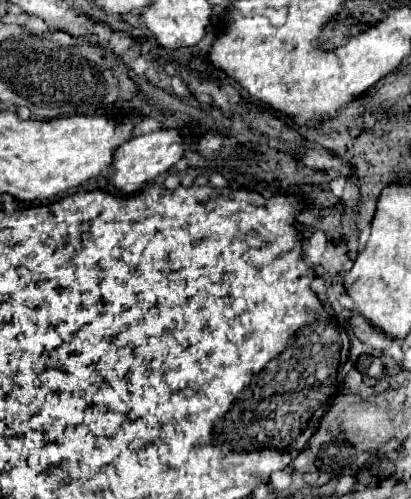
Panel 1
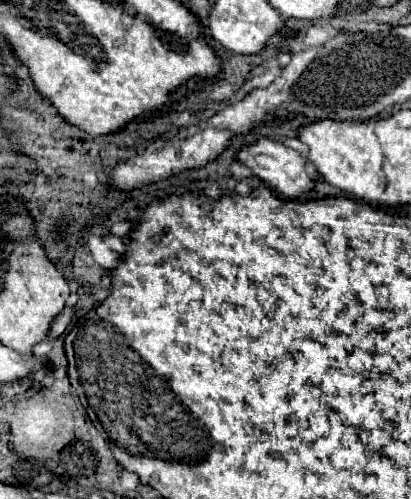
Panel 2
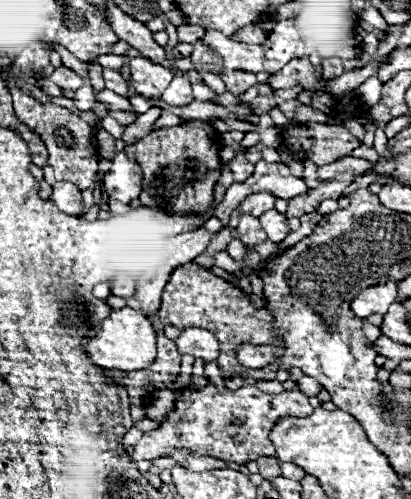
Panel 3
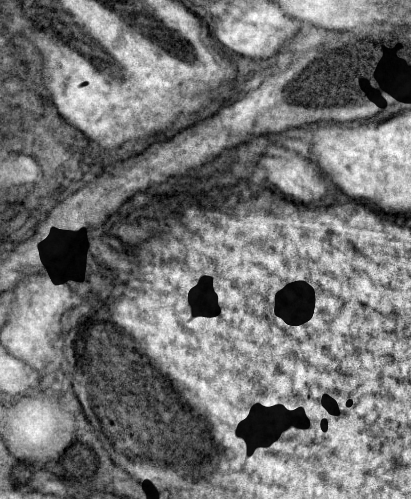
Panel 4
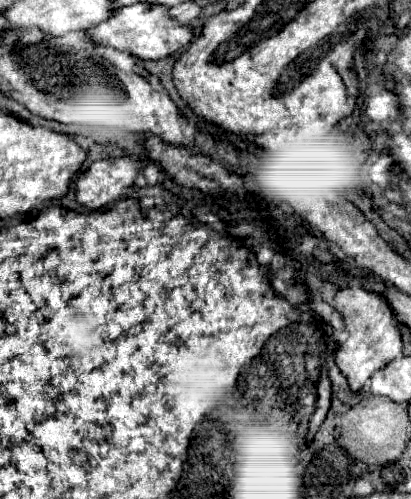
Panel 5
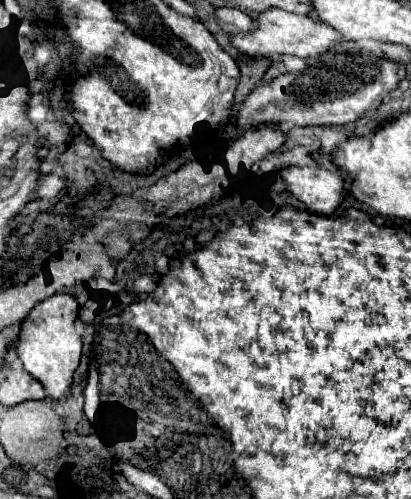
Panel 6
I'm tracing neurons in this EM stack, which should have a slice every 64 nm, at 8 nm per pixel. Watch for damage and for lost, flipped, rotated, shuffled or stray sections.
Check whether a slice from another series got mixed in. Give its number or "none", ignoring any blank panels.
3

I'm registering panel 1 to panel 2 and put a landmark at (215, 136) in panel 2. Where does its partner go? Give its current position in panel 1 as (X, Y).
(195, 136)

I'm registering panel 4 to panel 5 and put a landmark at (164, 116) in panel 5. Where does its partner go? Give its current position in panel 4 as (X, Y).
(246, 116)

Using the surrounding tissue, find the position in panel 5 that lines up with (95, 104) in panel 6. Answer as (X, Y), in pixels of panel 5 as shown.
(315, 104)

